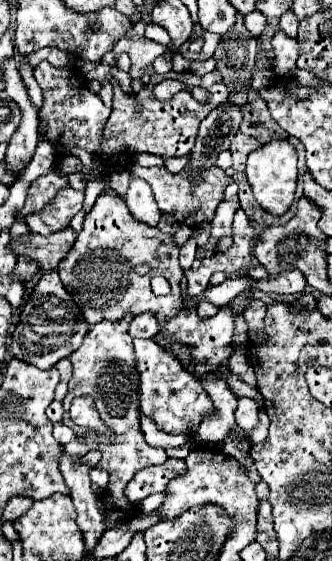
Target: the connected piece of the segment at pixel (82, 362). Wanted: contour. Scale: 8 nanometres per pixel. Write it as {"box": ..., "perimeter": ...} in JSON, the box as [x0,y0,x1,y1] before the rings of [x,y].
{"box":[63,320,167,524],"perimeter":[[[103,320],[95,324],[83,338],[83,344],[79,350],[75,350],[69,360],[73,362],[73,376],[69,380],[69,392],[63,400],[65,416],[63,424],[69,424],[69,406],[73,398],[77,396],[91,396],[95,402],[95,408],[103,422],[115,430],[117,442],[115,444],[103,444],[99,442],[97,450],[101,452],[101,460],[97,468],[105,468],[107,472],[113,472],[113,484],[103,494],[103,502],[107,508],[105,524],[111,524],[119,520],[121,510],[133,514],[135,506],[127,504],[123,498],[123,490],[127,482],[141,472],[147,466],[157,466],[167,460],[167,454],[163,448],[153,448],[145,442],[143,430],[141,430],[141,412],[139,412],[139,370],[135,364],[135,350],[133,350],[133,338],[127,334],[129,320],[121,320],[119,324],[113,324],[109,320]]]}

